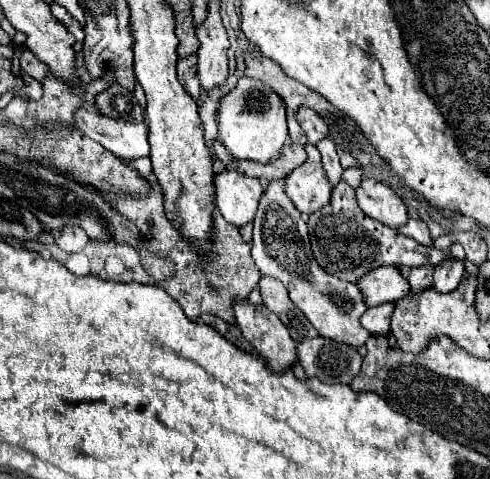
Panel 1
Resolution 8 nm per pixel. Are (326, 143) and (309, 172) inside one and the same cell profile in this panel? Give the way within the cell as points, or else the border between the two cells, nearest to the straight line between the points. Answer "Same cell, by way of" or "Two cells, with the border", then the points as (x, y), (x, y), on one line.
Two cells, with the border (316, 145), (317, 150), (320, 152), (321, 155), (323, 170), (325, 170), (325, 174), (327, 175), (327, 178), (329, 179), (331, 186), (333, 187)

